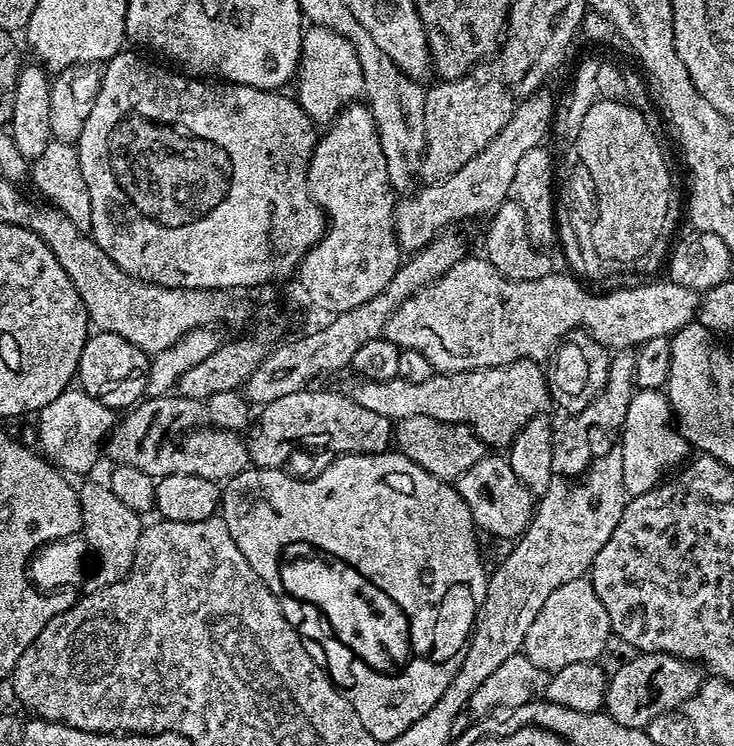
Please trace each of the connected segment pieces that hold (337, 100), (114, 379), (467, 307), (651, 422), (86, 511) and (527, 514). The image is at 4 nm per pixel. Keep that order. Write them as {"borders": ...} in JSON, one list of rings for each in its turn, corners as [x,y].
{"borders":[[[[319,26],[309,27],[300,47],[300,66],[295,84],[295,99],[300,101],[302,110],[306,110],[308,117],[320,126],[331,124],[343,108],[359,101],[364,95],[362,66],[358,62],[354,46],[334,30]]],[[[93,331],[82,346],[82,358],[76,371],[78,387],[90,394],[90,398],[98,398],[98,402],[108,408],[127,410],[147,393],[149,363],[149,353],[126,342],[126,338],[118,338],[118,334],[109,332]]],[[[472,254],[465,255],[464,259],[459,260],[450,270],[446,270],[446,274],[442,274],[442,278],[438,278],[434,283],[428,284],[422,290],[418,290],[410,298],[406,298],[398,307],[388,315],[388,320],[384,323],[382,333],[383,339],[394,342],[401,348],[406,350],[418,350],[418,354],[430,362],[430,366],[437,372],[469,372],[470,370],[478,370],[479,368],[493,368],[494,366],[506,366],[513,364],[519,360],[534,360],[537,362],[544,359],[555,349],[556,345],[564,339],[565,336],[577,331],[586,330],[589,336],[593,336],[598,343],[604,345],[609,350],[632,350],[637,346],[643,346],[650,338],[658,338],[659,336],[671,337],[673,332],[680,328],[686,327],[697,319],[698,313],[702,307],[701,293],[690,290],[686,286],[678,286],[674,281],[664,278],[661,284],[640,284],[637,288],[620,288],[617,292],[608,292],[605,296],[591,296],[587,292],[585,285],[581,283],[577,277],[571,274],[563,276],[560,270],[553,270],[549,276],[542,278],[534,278],[533,280],[511,280],[503,276],[483,255]]],[[[642,388],[633,395],[630,406],[626,410],[626,422],[620,441],[622,442],[622,482],[629,497],[646,494],[665,479],[664,472],[671,473],[673,471],[671,468],[675,464],[683,465],[689,459],[690,445],[674,423],[674,413],[671,404],[668,403],[667,395],[654,388]]],[[[88,480],[79,485],[80,498],[80,526],[82,539],[90,549],[91,555],[96,555],[96,569],[91,569],[90,575],[83,581],[82,588],[85,593],[97,592],[122,578],[132,569],[132,563],[138,550],[138,538],[142,531],[141,513],[130,510],[110,490],[107,482],[100,484],[96,480]]],[[[486,454],[454,481],[454,487],[471,510],[472,522],[481,533],[489,532],[492,536],[501,536],[512,542],[524,535],[528,523],[532,521],[533,494],[522,486],[522,482],[518,482],[518,478],[514,478],[514,470],[510,470],[503,455]]]]}

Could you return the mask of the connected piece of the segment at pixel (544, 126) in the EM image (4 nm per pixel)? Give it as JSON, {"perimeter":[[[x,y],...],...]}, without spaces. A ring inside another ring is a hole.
{"perimeter":[[[548,90],[535,92],[529,100],[517,106],[510,122],[502,126],[498,138],[490,142],[458,174],[438,184],[424,184],[421,192],[409,195],[395,205],[392,213],[392,225],[396,231],[396,243],[405,253],[421,252],[435,236],[456,226],[459,220],[472,220],[475,216],[487,217],[495,212],[498,205],[509,199],[514,169],[526,150],[539,148],[548,136],[548,127],[552,124],[552,96]],[[417,195],[417,196],[416,196]],[[409,199],[409,200],[408,200]]]}

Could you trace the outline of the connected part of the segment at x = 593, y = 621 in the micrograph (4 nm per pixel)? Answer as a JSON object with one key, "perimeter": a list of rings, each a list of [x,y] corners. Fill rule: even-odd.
{"perimeter":[[[581,578],[574,582],[566,582],[566,586],[558,586],[558,590],[554,590],[554,594],[550,594],[550,598],[546,598],[546,602],[542,605],[542,610],[538,610],[538,618],[534,618],[534,622],[530,626],[530,630],[526,634],[526,642],[522,649],[522,654],[526,658],[530,658],[530,662],[534,662],[534,666],[538,666],[542,671],[549,674],[555,674],[562,666],[574,666],[574,662],[596,662],[601,658],[600,655],[605,655],[610,637],[613,635],[612,627],[610,626],[610,618],[606,614],[606,606],[602,606],[602,598],[598,598],[598,594],[594,594],[594,586],[591,579]]]}

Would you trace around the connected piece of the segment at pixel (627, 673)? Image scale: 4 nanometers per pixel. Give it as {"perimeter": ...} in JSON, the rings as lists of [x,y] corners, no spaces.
{"perimeter":[[[641,652],[625,659],[621,664],[624,665],[616,673],[611,673],[604,695],[603,711],[612,716],[614,722],[618,722],[618,726],[627,728],[647,729],[648,724],[654,722],[654,718],[658,718],[658,714],[677,711],[686,699],[697,694],[706,679],[705,669],[701,665],[665,652]]]}

